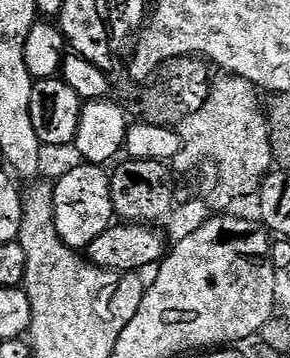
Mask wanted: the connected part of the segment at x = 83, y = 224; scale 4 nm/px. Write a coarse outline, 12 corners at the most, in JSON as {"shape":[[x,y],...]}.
{"shape":[[79,163],[53,186],[53,225],[83,251],[115,219],[108,172]]}

